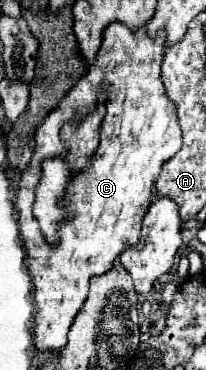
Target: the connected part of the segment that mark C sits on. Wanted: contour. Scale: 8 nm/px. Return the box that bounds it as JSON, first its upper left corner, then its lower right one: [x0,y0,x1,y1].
[16,22,182,352]

